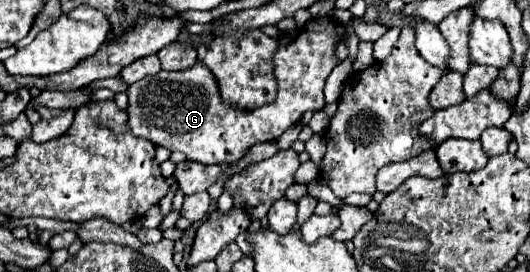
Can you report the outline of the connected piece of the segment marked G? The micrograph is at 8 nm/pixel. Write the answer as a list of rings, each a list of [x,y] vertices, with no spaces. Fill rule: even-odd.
[[[327,16],[327,18],[323,18],[323,22],[321,22],[321,18],[311,18],[289,44],[279,44],[275,58],[273,58],[275,78],[279,82],[279,96],[275,98],[275,102],[269,102],[267,106],[261,106],[255,110],[235,110],[233,106],[227,106],[227,102],[223,102],[223,98],[219,98],[219,84],[215,84],[215,76],[203,66],[201,60],[197,60],[197,64],[191,70],[177,70],[177,72],[161,70],[153,76],[143,78],[129,86],[129,90],[127,90],[129,126],[135,136],[147,138],[155,146],[163,146],[171,152],[181,150],[193,162],[233,164],[233,162],[241,160],[241,156],[245,156],[253,144],[279,140],[279,136],[289,126],[295,126],[307,110],[313,110],[313,112],[323,110],[325,80],[331,74],[331,70],[339,64],[335,48],[341,40],[345,40],[345,26],[341,22],[335,22],[335,18]]]

